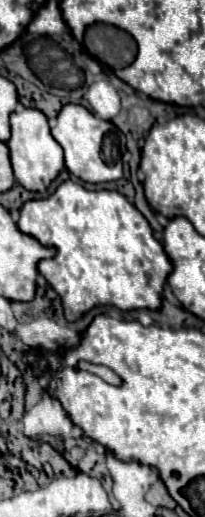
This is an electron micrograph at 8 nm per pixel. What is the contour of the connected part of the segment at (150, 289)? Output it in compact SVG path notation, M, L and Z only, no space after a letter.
M64 181L50 197L30 199L22 205L18 229L38 239L44 247L56 249L52 259L42 259L38 263L38 271L62 297L68 321L76 321L82 313L96 305L114 305L122 311L160 307L162 289L172 269L170 259L162 245L152 237L152 229L142 213L118 191L88 191L74 181Z

